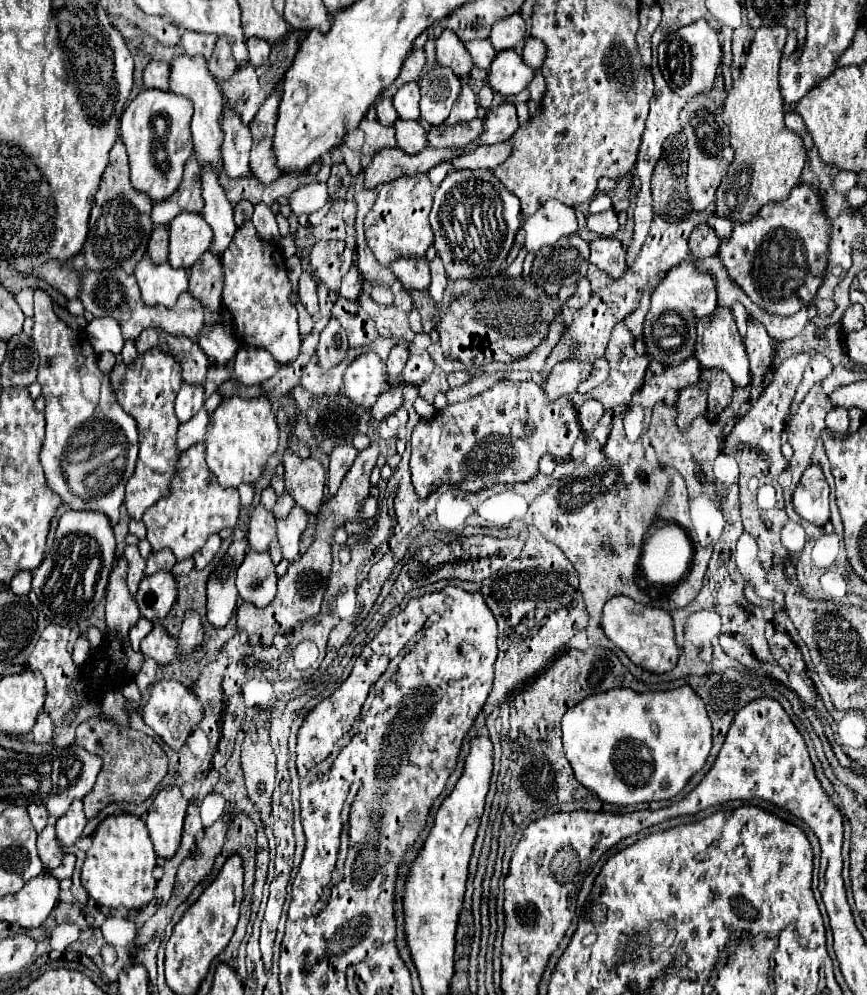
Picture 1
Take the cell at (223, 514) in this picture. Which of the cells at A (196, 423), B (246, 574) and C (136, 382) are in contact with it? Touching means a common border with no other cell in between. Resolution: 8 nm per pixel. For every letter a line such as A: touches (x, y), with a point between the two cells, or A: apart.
A: touches (190, 445)
B: apart
C: touches (167, 490)

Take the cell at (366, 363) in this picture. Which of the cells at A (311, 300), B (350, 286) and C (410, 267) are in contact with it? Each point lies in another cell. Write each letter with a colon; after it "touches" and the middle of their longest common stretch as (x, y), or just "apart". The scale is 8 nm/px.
A: apart
B: apart
C: apart

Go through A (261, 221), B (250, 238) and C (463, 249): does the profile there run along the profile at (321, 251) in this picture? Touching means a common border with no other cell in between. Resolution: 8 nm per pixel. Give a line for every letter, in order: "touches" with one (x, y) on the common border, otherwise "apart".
A: apart
B: apart
C: apart

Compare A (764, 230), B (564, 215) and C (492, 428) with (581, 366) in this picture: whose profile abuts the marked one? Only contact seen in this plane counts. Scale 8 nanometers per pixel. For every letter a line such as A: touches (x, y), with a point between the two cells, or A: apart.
A: apart
B: apart
C: touches (556, 397)

